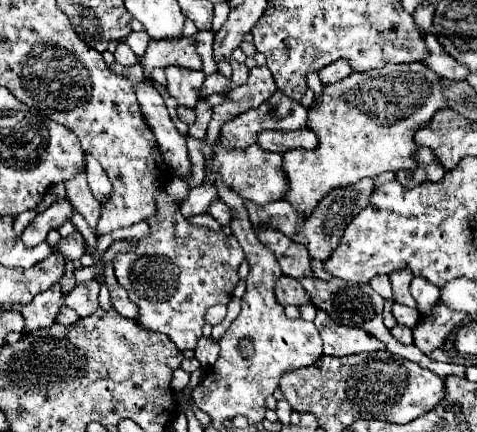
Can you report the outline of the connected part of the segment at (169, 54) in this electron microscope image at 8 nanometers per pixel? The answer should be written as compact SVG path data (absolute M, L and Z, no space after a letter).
M182 37L174 39L174 43L150 41L146 55L140 59L140 65L144 67L144 73L150 79L154 67L176 65L184 69L201 70L202 60L194 49L194 37Z

